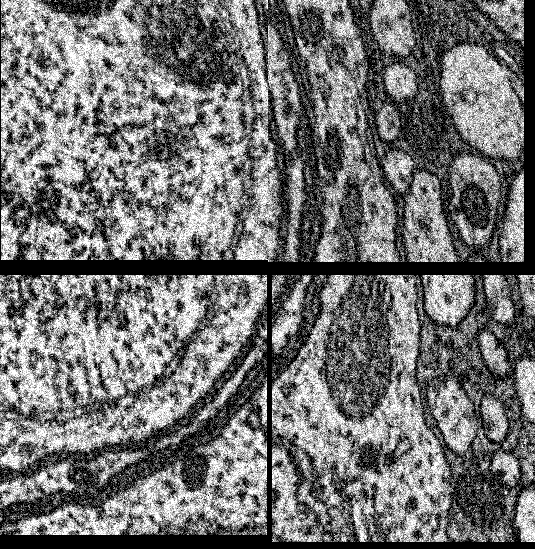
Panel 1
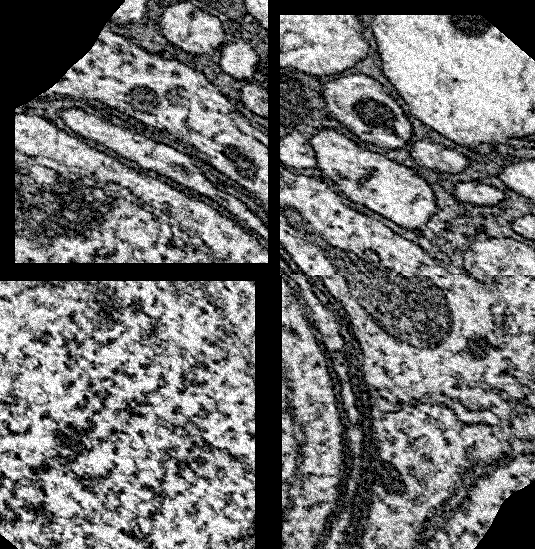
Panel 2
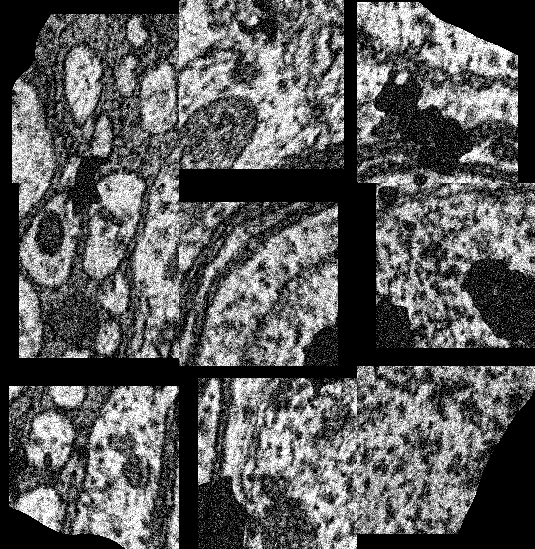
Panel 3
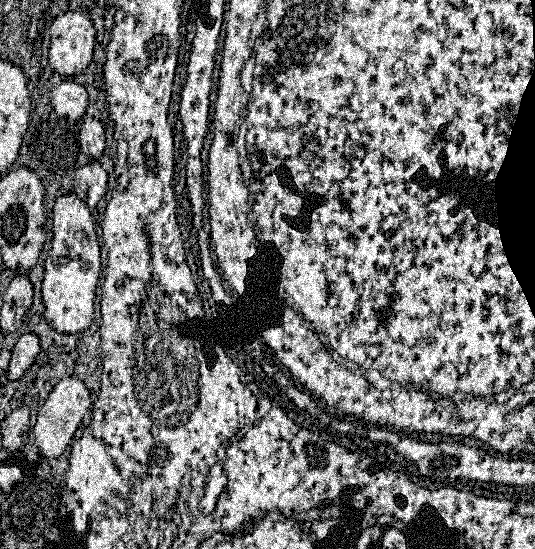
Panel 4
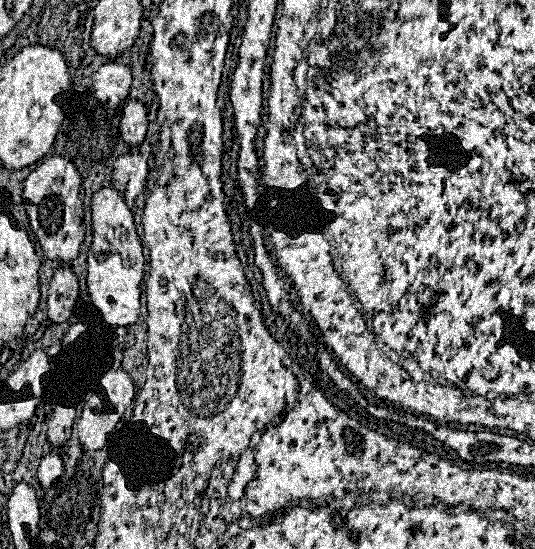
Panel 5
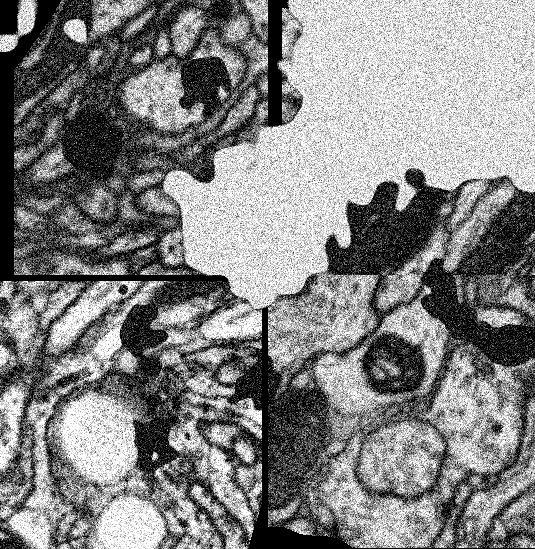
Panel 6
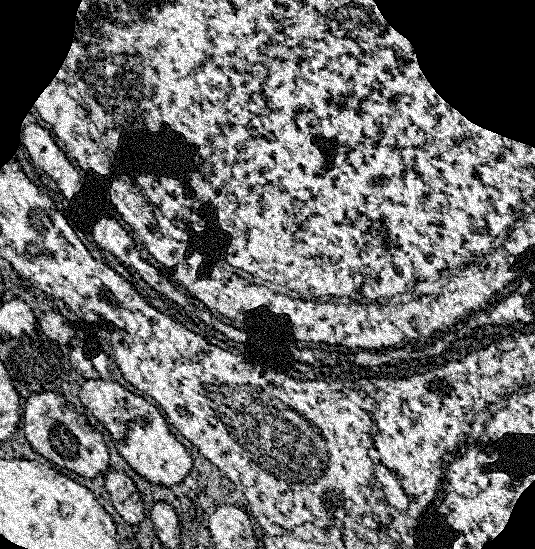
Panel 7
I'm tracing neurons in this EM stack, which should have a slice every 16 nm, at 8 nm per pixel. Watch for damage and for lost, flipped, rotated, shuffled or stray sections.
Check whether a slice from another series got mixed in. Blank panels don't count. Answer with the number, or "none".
6

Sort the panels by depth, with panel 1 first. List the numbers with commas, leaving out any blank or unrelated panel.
1, 2, 3, 4, 5, 7

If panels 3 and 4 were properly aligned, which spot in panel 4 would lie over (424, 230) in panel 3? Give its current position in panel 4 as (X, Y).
(369, 334)

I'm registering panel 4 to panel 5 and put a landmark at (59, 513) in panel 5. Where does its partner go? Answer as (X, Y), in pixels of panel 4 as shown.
(21, 516)

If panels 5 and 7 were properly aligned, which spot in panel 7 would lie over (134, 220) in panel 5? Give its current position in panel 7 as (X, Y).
(121, 386)

